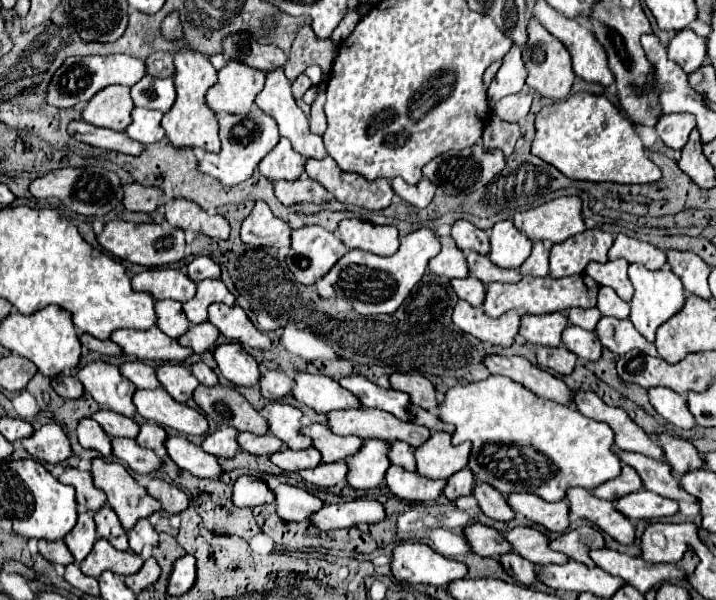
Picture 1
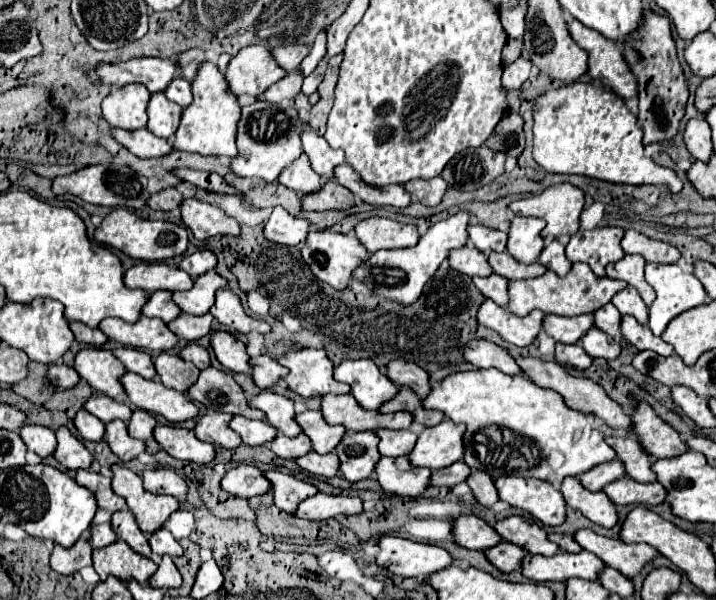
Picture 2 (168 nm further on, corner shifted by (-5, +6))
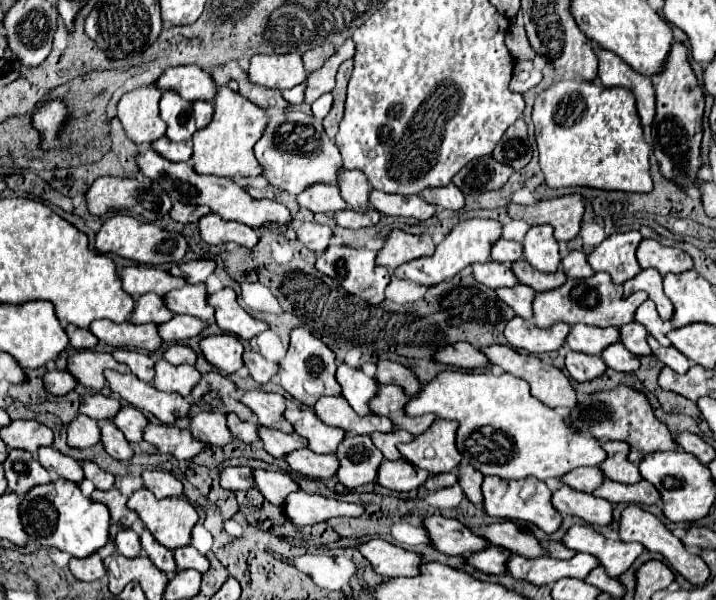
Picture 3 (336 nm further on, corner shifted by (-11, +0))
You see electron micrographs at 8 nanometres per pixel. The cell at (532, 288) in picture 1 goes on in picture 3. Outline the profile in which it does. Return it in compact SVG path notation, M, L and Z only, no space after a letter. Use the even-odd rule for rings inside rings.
M595 273L587 279L567 279L561 287L541 291L533 299L533 323L537 327L549 327L553 323L585 323L595 327L621 327L633 321L635 309L647 299L647 293L637 291L623 299L623 285L613 285L607 273Z

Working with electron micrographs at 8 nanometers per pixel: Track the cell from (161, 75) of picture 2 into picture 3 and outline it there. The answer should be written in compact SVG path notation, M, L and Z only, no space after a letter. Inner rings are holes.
M195 65L169 67L159 75L159 79L153 85L163 91L175 91L187 101L197 101L197 99L211 101L215 95L215 85L211 81L211 75Z

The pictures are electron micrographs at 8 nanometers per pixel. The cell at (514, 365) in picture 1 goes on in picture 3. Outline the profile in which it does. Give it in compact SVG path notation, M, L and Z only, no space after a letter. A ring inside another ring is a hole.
M455 343L451 347L445 347L443 351L439 351L439 355L435 355L435 359L441 363L449 363L449 365L455 365L461 369L471 369L471 371L491 367L485 353L477 347L473 347L471 343Z

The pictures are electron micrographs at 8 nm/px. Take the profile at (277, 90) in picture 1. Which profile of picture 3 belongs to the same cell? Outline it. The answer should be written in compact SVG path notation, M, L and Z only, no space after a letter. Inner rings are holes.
M341 169L337 173L337 187L341 191L341 197L347 201L347 205L355 211L367 209L367 191L371 191L371 185L367 183L367 177L357 169Z

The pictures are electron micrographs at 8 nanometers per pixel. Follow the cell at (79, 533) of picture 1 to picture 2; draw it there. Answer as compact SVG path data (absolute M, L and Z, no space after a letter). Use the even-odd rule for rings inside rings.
M103 523L103 525L91 525L91 545L93 547L107 547L111 543L117 541L117 535L113 535L113 529L109 523Z

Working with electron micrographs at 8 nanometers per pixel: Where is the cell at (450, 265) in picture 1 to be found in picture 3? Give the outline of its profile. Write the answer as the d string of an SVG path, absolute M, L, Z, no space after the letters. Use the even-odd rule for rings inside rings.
M485 261L485 263L475 263L471 265L473 275L479 283L491 287L491 289L499 289L499 287L513 287L517 285L515 275L511 273L509 265L505 263L497 263L497 261Z

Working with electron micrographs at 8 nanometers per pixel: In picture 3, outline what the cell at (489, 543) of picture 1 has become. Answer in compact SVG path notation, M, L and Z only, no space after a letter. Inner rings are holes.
M431 515L425 519L425 529L429 531L429 537L431 537L435 549L439 549L447 555L467 557L471 553L477 553L477 551L483 551L485 547L489 547L487 539L475 535L469 527L465 527L457 519Z

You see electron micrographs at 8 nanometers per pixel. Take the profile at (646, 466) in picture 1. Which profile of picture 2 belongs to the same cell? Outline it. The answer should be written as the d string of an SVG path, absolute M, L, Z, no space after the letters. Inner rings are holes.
M611 435L611 437L605 437L605 441L615 449L617 457L623 461L627 477L631 477L639 483L653 483L657 479L651 469L651 463L653 463L651 455L641 451L643 447L633 437Z

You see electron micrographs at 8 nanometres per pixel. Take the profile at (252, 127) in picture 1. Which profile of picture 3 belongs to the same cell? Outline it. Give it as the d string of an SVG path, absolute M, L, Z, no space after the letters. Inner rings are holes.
M281 111L269 117L269 123L261 135L261 139L255 143L255 157L263 169L263 177L269 181L269 185L283 189L291 195L297 195L297 191L303 191L307 183L333 183L337 171L341 165L341 155L335 143L325 135L323 125L301 111Z

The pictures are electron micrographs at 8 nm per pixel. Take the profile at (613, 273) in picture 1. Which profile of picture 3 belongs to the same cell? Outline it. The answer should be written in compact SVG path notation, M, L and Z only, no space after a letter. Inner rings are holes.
M643 269L633 279L625 281L623 287L625 287L625 295L631 295L635 291L645 291L649 295L649 299L655 303L659 317L663 321L671 319L671 301L663 295L663 277L659 275L659 271Z

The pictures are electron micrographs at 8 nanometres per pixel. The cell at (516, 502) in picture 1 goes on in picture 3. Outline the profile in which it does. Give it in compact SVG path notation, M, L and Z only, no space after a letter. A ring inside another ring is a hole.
M485 477L483 497L485 497L485 511L493 517L523 519L523 521L535 523L545 533L555 533L561 527L561 515L551 505L551 489L543 481L537 481L537 479L507 481L507 479L501 479L501 477Z

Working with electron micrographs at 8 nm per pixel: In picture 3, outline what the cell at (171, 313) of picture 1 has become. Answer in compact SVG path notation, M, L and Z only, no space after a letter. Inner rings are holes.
M147 293L137 299L137 307L133 311L131 323L157 323L157 325L161 325L171 319L173 319L173 313L165 307L163 299L155 293Z

